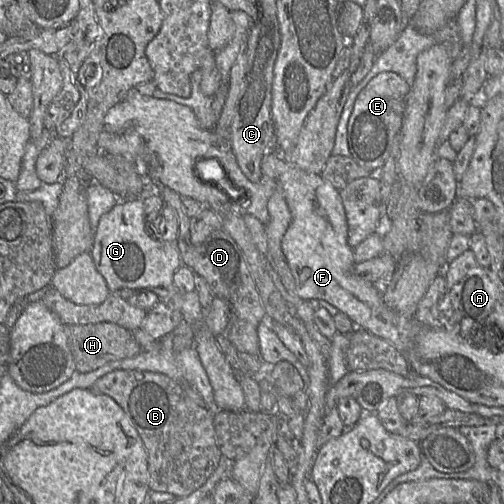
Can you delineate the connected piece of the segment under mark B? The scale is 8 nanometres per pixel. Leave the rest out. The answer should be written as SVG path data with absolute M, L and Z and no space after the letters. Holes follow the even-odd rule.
M115 370L97 379L90 390L114 399L138 431L148 455L151 491L167 492L177 498L188 496L200 488L216 469L222 453L215 437L215 413L193 402L173 379L149 371ZM172 438L183 445L178 456L167 452Z

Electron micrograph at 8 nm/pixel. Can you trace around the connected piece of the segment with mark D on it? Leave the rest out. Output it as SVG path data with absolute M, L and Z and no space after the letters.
M147 166L142 167L143 171L158 187L158 194L162 197L165 205L172 207L177 214L179 234L176 242L180 250L182 263L206 281L215 297L227 301L230 306L230 321L222 334L227 337L239 353L246 352L259 356L260 347L257 328L266 313L243 251L223 228L209 235L201 245L193 245L190 241L190 218L184 211L182 197L177 192L153 179L149 175Z

